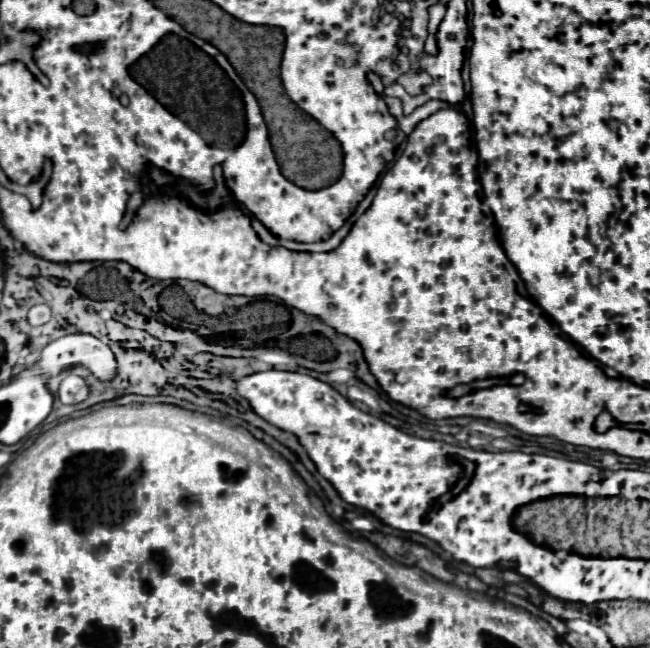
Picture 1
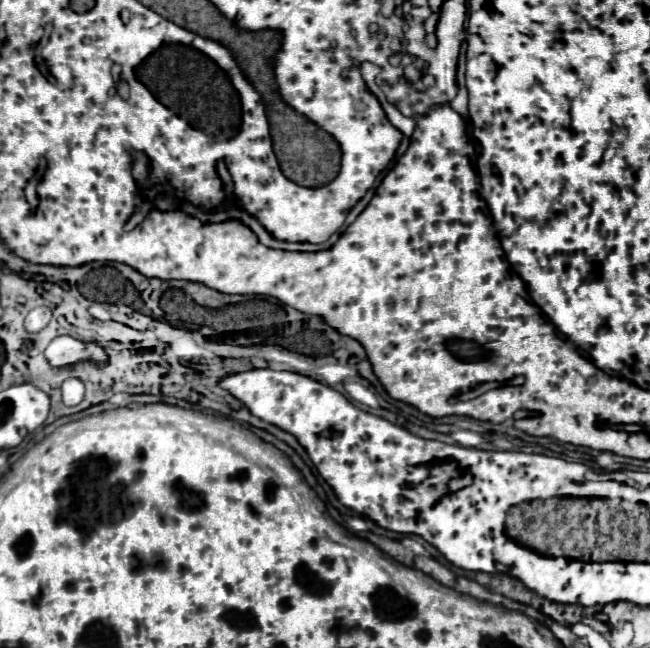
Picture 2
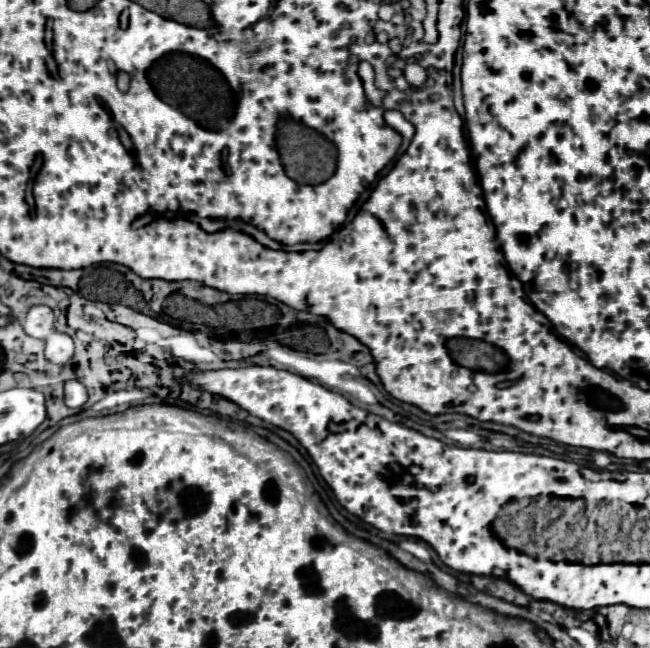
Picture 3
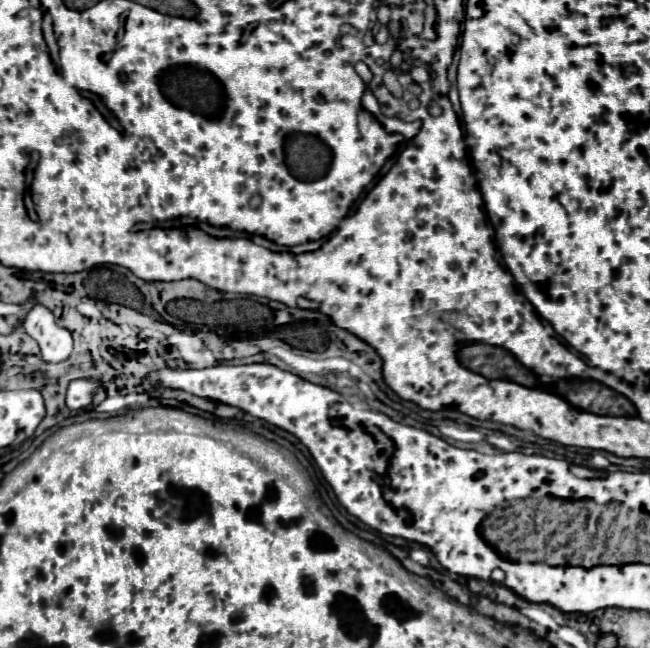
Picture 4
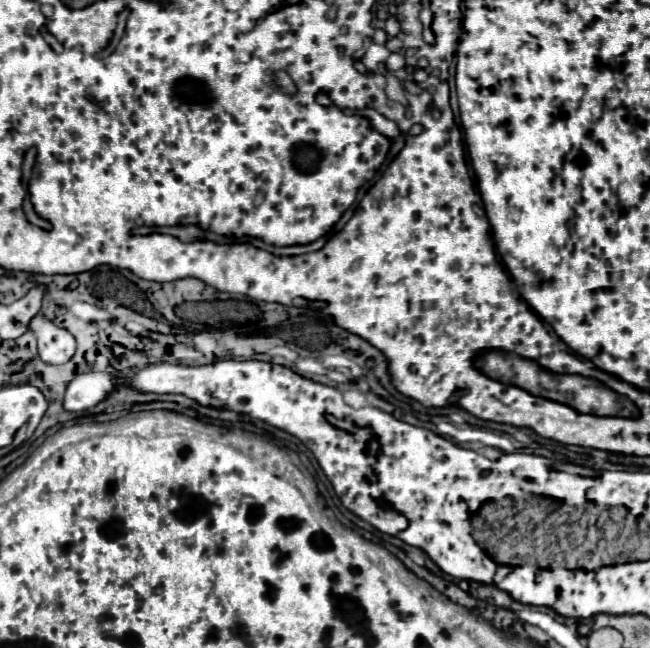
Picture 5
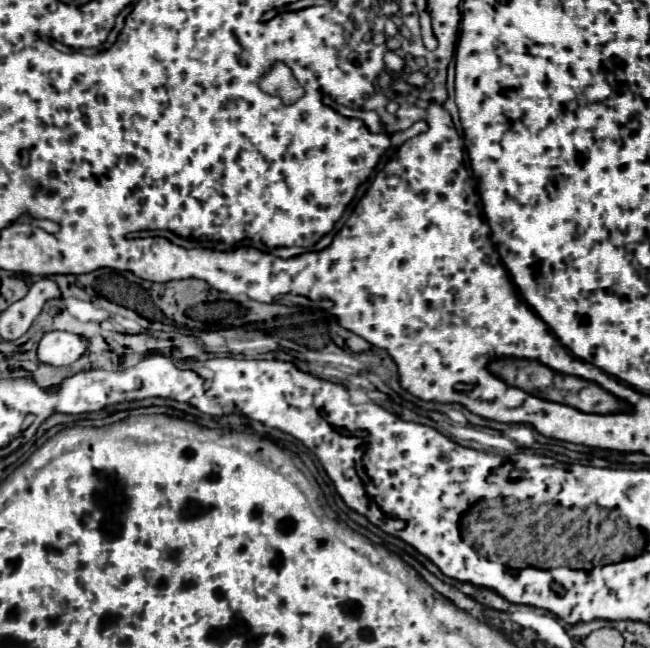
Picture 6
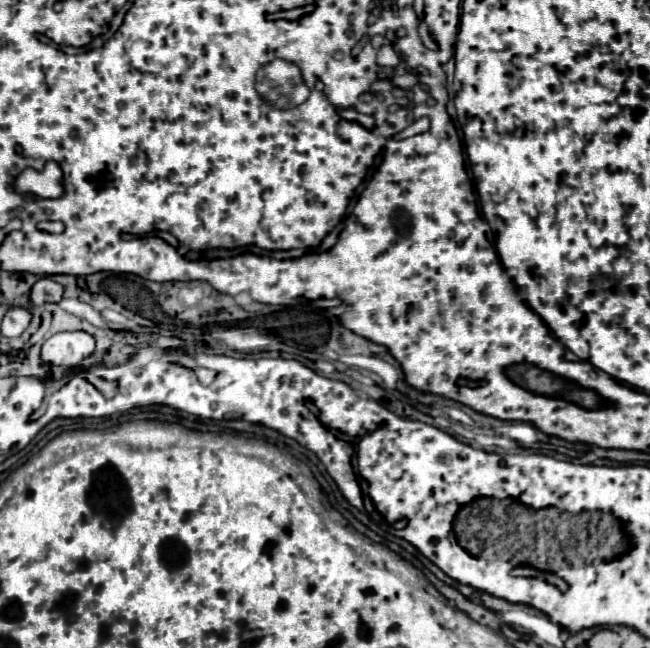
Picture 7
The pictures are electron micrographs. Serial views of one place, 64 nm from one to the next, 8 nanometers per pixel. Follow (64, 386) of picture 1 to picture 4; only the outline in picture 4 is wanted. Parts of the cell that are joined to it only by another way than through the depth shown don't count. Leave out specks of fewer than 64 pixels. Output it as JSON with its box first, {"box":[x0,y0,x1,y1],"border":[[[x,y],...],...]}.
{"box":[66,378,102,410],"border":[[[88,378],[72,380],[68,386],[68,392],[66,392],[66,406],[70,410],[82,410],[82,408],[90,406],[92,398],[100,386],[102,384],[98,380],[88,380]]]}

